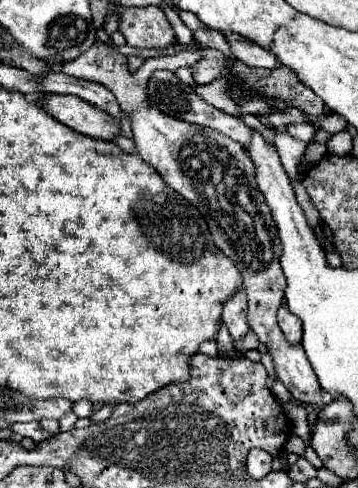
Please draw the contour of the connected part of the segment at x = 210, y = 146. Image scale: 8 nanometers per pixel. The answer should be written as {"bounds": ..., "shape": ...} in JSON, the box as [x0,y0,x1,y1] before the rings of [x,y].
{"bounds":[61,43,327,413],"shape":[[[95,43],[89,51],[85,51],[85,55],[79,55],[77,61],[65,63],[61,71],[65,71],[71,77],[101,83],[115,93],[123,113],[131,115],[135,149],[141,155],[141,159],[153,165],[171,189],[181,193],[201,211],[201,215],[209,223],[215,245],[227,257],[231,257],[243,273],[243,289],[249,299],[247,323],[251,325],[259,341],[267,345],[279,381],[289,389],[295,401],[301,401],[309,405],[315,413],[319,413],[327,403],[323,399],[319,379],[305,355],[305,349],[301,347],[301,343],[285,343],[285,339],[281,339],[281,329],[277,325],[277,309],[283,303],[283,289],[287,287],[287,279],[279,265],[281,239],[277,235],[277,225],[269,215],[269,207],[263,195],[257,191],[257,183],[253,181],[253,165],[249,163],[249,159],[245,159],[243,147],[227,135],[167,117],[149,103],[147,81],[153,71],[193,65],[199,57],[201,53],[188,54],[186,51],[177,51],[167,56],[151,57],[139,67],[137,73],[129,73],[125,55],[121,55],[115,49],[109,49],[103,43]]]}

